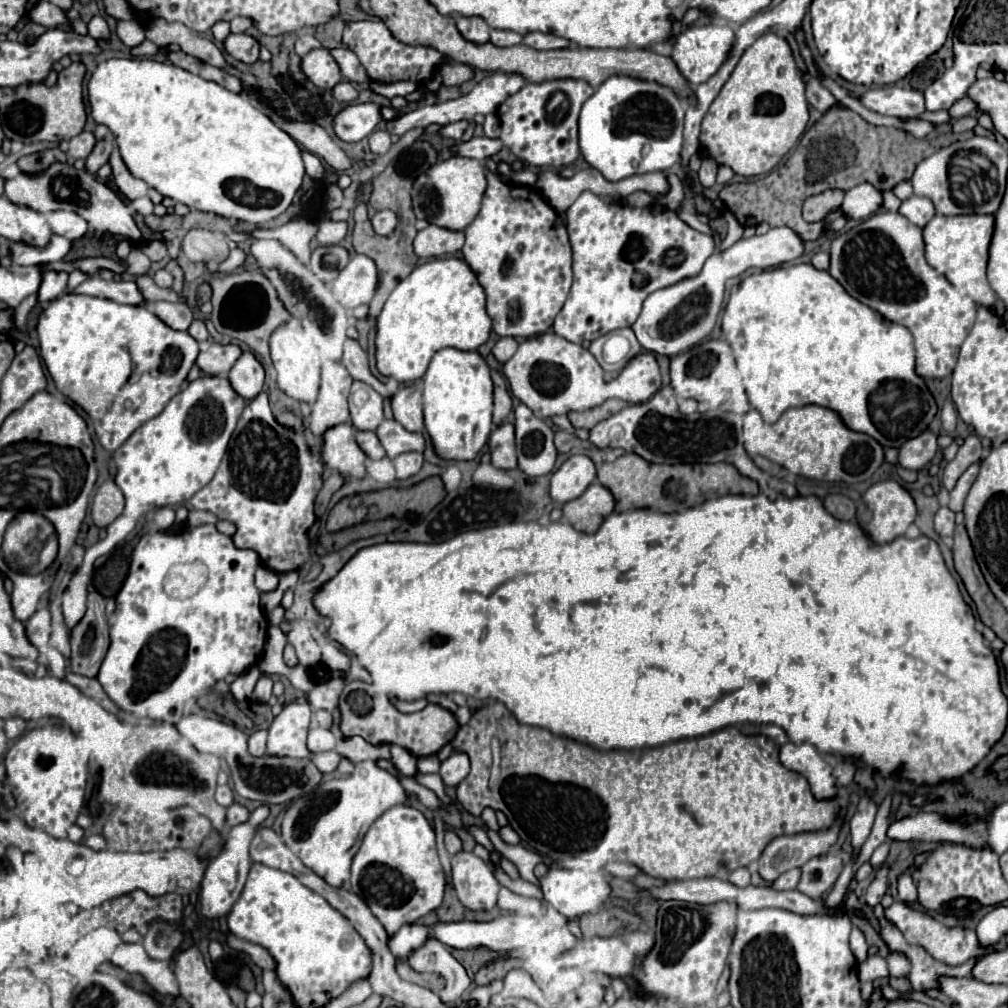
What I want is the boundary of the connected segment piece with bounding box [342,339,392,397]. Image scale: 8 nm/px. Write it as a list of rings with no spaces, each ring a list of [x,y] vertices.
[[[346,339],[344,343],[344,353],[342,353],[342,363],[344,367],[350,371],[350,375],[358,381],[364,381],[368,383],[370,387],[374,387],[380,395],[384,397],[390,397],[392,393],[386,389],[384,383],[380,383],[368,369],[368,357],[366,357],[366,351],[360,347],[360,343],[356,339]]]

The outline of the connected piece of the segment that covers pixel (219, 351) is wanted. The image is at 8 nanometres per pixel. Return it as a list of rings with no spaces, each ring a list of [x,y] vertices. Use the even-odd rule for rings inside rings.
[[[212,343],[208,351],[202,351],[198,355],[196,365],[206,375],[222,375],[222,373],[230,371],[230,367],[236,363],[236,359],[240,357],[240,353],[242,351],[240,351],[238,345]]]

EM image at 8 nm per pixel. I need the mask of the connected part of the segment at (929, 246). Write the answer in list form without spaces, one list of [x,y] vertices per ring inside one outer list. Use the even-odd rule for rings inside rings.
[[[934,215],[922,229],[924,255],[930,267],[938,267],[944,277],[960,291],[964,291],[974,303],[992,307],[998,301],[986,279],[986,251],[990,245],[990,231],[994,231],[992,215]]]

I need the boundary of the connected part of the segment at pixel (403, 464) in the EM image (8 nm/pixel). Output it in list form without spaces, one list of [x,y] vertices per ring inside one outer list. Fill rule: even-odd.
[[[410,451],[410,453],[402,453],[394,459],[394,467],[396,467],[396,479],[408,479],[412,475],[416,475],[420,471],[424,463],[422,453]]]

